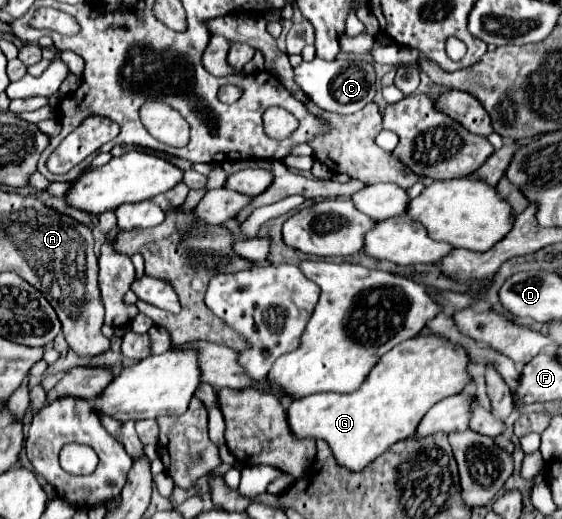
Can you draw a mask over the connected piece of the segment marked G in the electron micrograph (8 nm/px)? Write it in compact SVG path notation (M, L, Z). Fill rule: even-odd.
M417 335L383 355L357 391L347 395L315 393L295 399L287 411L289 427L301 439L325 439L339 465L361 471L393 443L411 437L435 403L461 393L473 381L469 363L463 345L439 335Z

